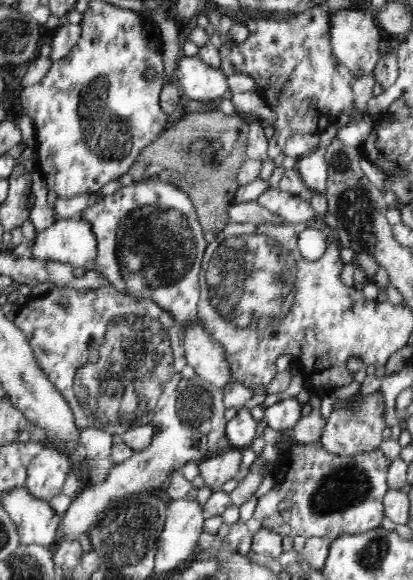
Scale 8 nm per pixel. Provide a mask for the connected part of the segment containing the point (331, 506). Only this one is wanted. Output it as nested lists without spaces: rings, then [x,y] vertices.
[[[320,440],[309,444],[294,443],[285,454],[280,465],[275,466],[275,485],[258,499],[252,517],[246,522],[240,520],[219,532],[226,543],[245,555],[251,549],[257,530],[270,529],[282,538],[301,536],[319,537],[335,540],[341,535],[361,535],[381,526],[384,517],[384,495],[388,493],[387,469],[391,460],[384,454],[381,446],[361,452],[359,456],[337,455],[327,452]]]

